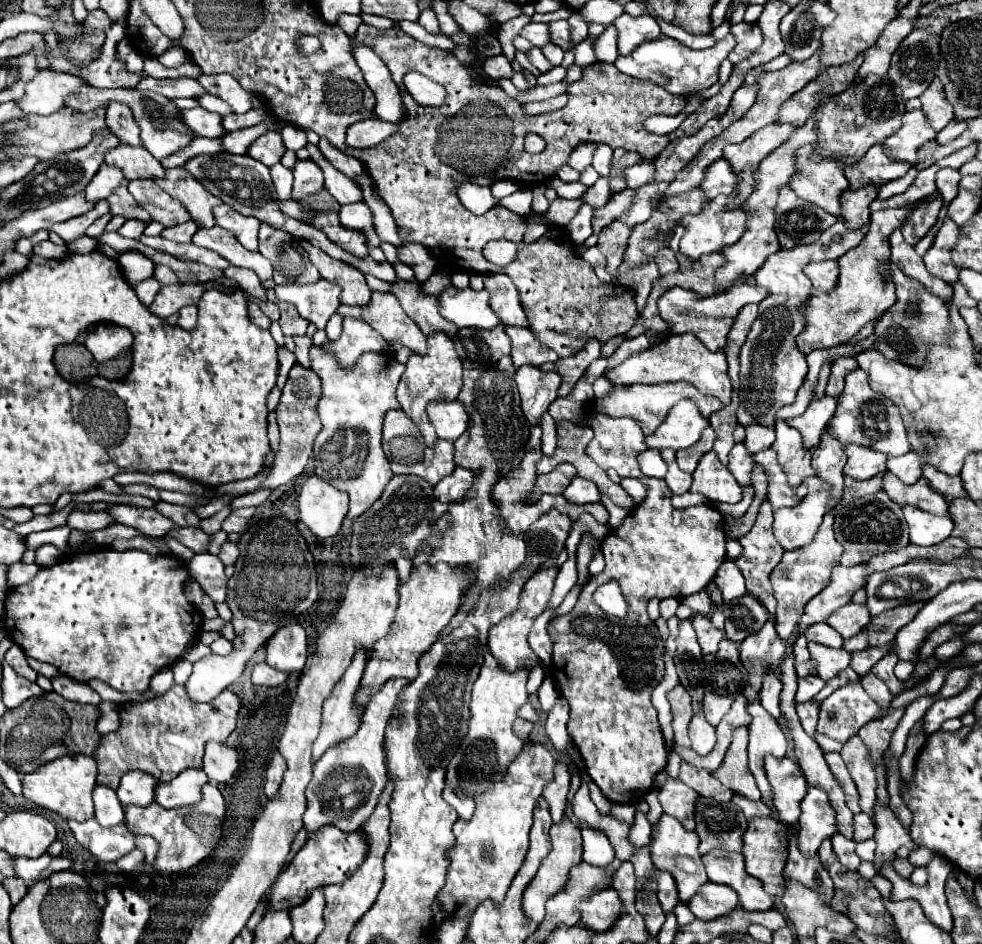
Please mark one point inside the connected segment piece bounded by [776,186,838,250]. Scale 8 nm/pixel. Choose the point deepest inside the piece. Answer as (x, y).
(797, 222)

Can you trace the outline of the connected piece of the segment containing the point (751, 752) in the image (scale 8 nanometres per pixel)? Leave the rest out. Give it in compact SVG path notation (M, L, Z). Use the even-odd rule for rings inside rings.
M756 700L754 704L748 704L748 714L752 716L752 724L748 726L750 740L748 740L748 760L750 770L756 780L756 786L762 792L762 802L772 810L772 818L780 820L776 814L776 808L772 804L772 790L764 772L764 756L784 756L786 754L786 736L782 734L778 722L760 706Z

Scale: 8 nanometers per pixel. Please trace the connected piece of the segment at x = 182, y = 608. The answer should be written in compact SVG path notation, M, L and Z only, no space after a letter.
M102 548L102 550L96 550L96 552L82 552L82 554L76 554L76 556L68 558L68 560L64 560L64 562L58 562L58 564L54 564L50 568L40 568L36 580L28 582L28 584L24 584L20 588L10 590L10 594L6 598L4 628L6 628L8 636L24 650L26 656L42 660L42 662L48 662L48 664L54 664L62 674L66 674L66 676L70 676L74 680L86 682L86 680L98 678L98 680L104 680L106 684L110 684L118 692L138 692L138 694L142 694L142 692L148 690L150 678L156 672L164 670L166 666L170 666L176 660L180 660L182 654L186 652L186 648L198 636L198 630L200 630L200 624L202 624L202 614L184 596L184 586L190 580L192 578L188 578L186 564L182 560L178 560L176 556L172 556L172 554L152 556L152 554L142 552L142 550L124 550L124 552L118 552L118 550L112 550L112 548Z

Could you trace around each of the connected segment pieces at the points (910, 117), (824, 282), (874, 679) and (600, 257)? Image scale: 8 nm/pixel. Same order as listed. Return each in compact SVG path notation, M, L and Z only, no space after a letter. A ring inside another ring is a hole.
M922 110L906 112L902 118L902 128L884 140L886 154L894 160L904 160L910 164L918 162L918 150L922 144L936 140L936 130L928 124Z
M832 260L826 262L810 262L804 266L804 274L810 278L812 286L816 290L828 292L834 288L836 278L838 278L838 264Z
M870 670L866 676L862 676L862 682L864 682L864 690L876 700L876 702L880 702L884 708L892 702L892 698L894 698L894 694L888 690L888 686Z
M590 246L590 248L586 248L584 252L582 252L582 258L586 260L586 262L590 262L592 264L592 268L596 270L596 274L598 274L598 278L602 280L602 282L612 282L614 280L614 276L610 274L610 272L606 272L606 260L604 260L604 254L596 248L596 246Z

